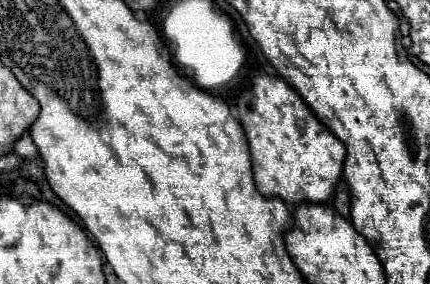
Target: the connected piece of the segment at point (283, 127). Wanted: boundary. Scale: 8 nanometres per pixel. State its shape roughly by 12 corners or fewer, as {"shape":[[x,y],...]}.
{"shape":[[282,77],[236,99],[262,195],[324,203],[346,149]]}

